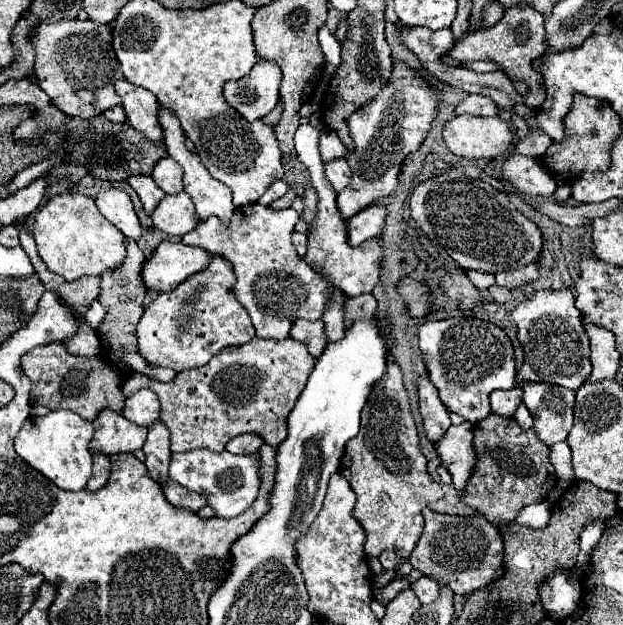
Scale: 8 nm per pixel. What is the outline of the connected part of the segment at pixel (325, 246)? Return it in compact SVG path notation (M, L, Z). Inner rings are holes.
M302 123L294 135L298 161L306 165L310 173L310 181L318 193L318 213L316 219L312 221L312 233L308 233L308 251L304 259L314 271L328 273L328 277L332 277L332 285L336 285L346 297L356 297L362 293L370 293L380 279L382 261L384 261L382 237L368 239L358 247L348 245L348 231L344 229L346 221L338 213L338 205L336 205L338 195L332 189L332 185L328 185L328 179L324 175L324 167L322 167L324 163L318 151L318 137L320 137L320 129L312 127L310 123Z

